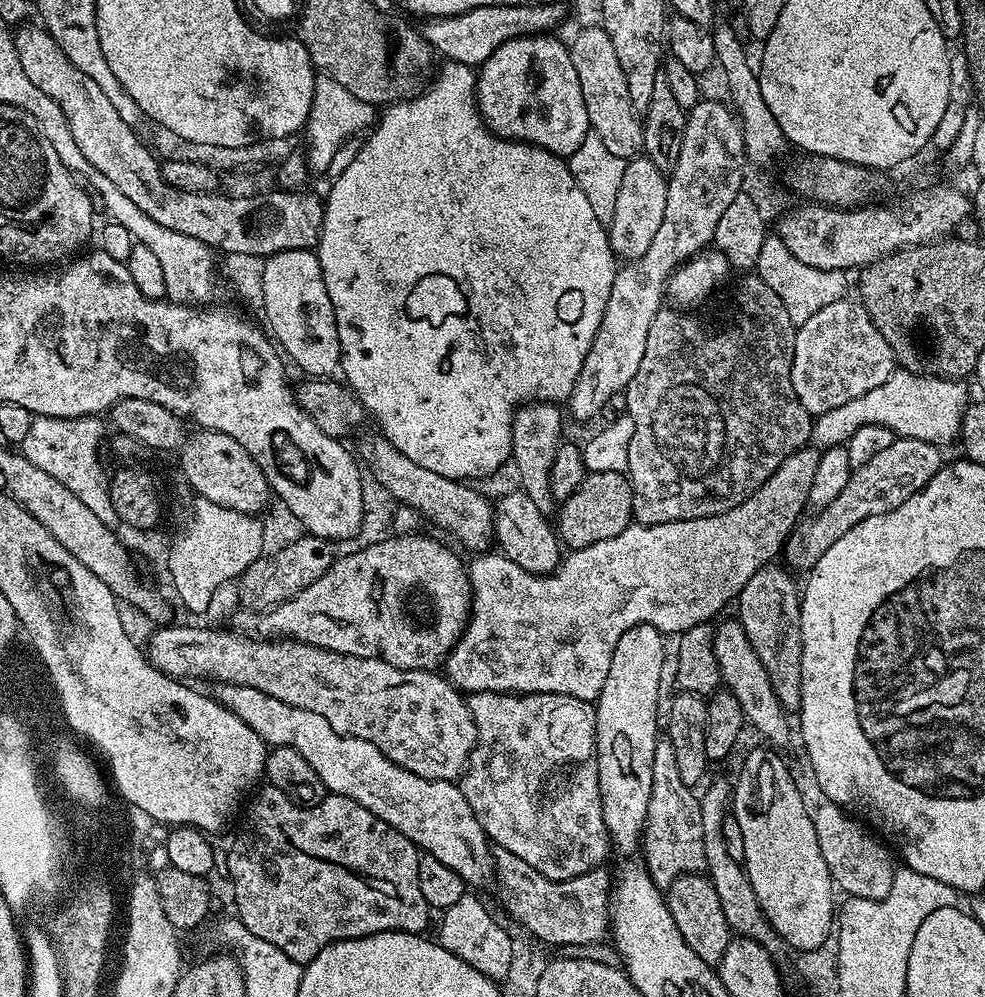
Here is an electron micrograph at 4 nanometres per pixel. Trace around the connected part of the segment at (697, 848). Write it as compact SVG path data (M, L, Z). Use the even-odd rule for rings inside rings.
M670 746L654 750L654 778L644 822L642 863L661 890L668 889L680 876L699 873L705 867L700 801L690 785L682 782Z

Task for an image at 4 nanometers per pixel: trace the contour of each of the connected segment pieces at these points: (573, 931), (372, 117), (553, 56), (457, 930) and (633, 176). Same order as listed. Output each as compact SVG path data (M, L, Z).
M496 848L494 852L494 884L495 887L500 887L500 900L504 903L505 910L521 924L520 928L525 933L547 946L598 943L609 935L610 872L606 869L604 866L592 868L586 874L575 876L573 880L551 880L538 874L538 870L530 866L530 862L522 862L518 854L510 854L505 848Z
M319 73L315 80L314 98L311 102L311 112L304 127L306 134L306 146L304 153L307 158L309 171L325 175L328 171L331 159L338 150L347 143L354 134L358 133L365 125L371 127L378 118L377 107L373 104L362 102L355 98L346 86L334 81L328 75Z
M552 34L516 36L514 39L506 41L502 46L498 46L498 50L494 50L494 54L490 54L490 58L486 58L486 62L479 65L476 72L476 105L480 107L480 114L484 117L488 129L496 135L505 136L508 140L520 140L524 144L533 144L539 148L545 148L548 152L553 152L556 156L567 158L574 154L574 150L578 150L578 146L582 146L582 142L588 137L590 125L586 114L586 102L582 98L582 85L578 82L578 73L574 71L569 45L565 41L563 44L562 41L555 40L554 37L555 35Z
M466 894L458 898L454 906L443 909L438 943L450 950L450 954L458 954L462 962L470 962L474 970L486 974L491 980L503 981L510 967L512 936L488 913L487 906L472 895L476 894Z
M641 154L625 163L618 202L614 202L614 218L606 225L612 253L621 261L637 260L646 254L662 222L662 214L666 214L667 189L668 176L647 156Z

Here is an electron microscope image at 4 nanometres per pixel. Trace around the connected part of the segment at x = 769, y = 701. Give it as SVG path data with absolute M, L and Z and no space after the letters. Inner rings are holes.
M732 618L715 625L713 629L712 645L714 646L715 660L719 666L723 685L738 698L738 706L742 706L744 719L752 724L765 736L767 743L772 746L784 744L788 740L788 720L784 708L778 702L774 690L770 686L769 676L757 652L750 646L746 638L744 627L739 619Z

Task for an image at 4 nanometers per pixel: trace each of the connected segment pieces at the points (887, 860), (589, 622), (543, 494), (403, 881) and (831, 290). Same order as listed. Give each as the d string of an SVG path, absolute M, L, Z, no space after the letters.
M820 802L812 812L814 834L818 834L818 846L822 846L822 858L830 870L833 881L848 896L881 900L890 892L897 865L892 864L893 853L887 843L879 844L862 825L859 819L851 820L849 813L839 804Z
M805 446L799 448L797 452L792 452L770 474L770 478L764 483L758 491L751 493L739 502L732 505L731 508L725 508L724 511L716 516L694 516L691 518L673 518L664 520L661 524L641 524L633 522L629 524L622 534L614 534L614 538L606 538L602 542L594 542L585 548L577 548L569 551L567 555L560 560L555 571L549 571L547 574L540 572L527 572L522 570L510 558L503 554L476 554L471 557L472 565L467 565L466 571L468 581L472 587L472 611L468 618L468 623L464 626L464 631L460 634L460 639L448 653L442 668L446 673L447 679L452 681L455 688L460 689L461 693L471 694L473 692L511 692L513 694L523 694L525 692L553 692L563 696L573 696L579 700L595 701L600 695L600 683L606 678L610 670L610 658L618 638L630 626L639 624L649 624L657 628L661 634L676 632L683 634L699 624L708 624L711 616L716 616L728 603L735 601L740 595L740 591L754 578L754 574L759 572L769 562L781 555L782 547L790 533L797 527L796 519L803 514L804 508L808 504L808 495L810 494L810 482L814 478L814 470L818 470L821 449L816 446Z
M525 402L512 413L512 454L511 463L516 463L520 475L519 487L545 514L551 513L554 497L549 484L551 464L557 448L562 443L560 437L560 412L552 402Z
M271 786L262 788L255 793L256 801L249 806L248 813L244 816L244 825L241 826L240 833L237 834L236 841L233 842L232 849L228 852L228 876L232 879L232 896L236 899L237 913L235 912L235 915L240 924L246 926L246 930L250 930L250 934L258 934L258 938L278 946L278 950L282 950L286 958L294 958L294 962L306 966L322 949L339 940L353 940L359 936L373 936L379 932L420 934L425 931L424 927L428 924L430 909L426 898L422 898L422 886L418 886L418 866L422 852L414 842L410 842L410 838L406 838L406 834L394 830L394 826L382 822L382 818L370 814L366 806L358 806L358 802L345 796L328 794L325 795L321 804L315 804L313 808L301 808L290 798L286 798L282 790Z
M779 234L765 235L762 246L758 250L758 258L754 269L755 275L759 276L778 298L782 298L782 306L786 306L786 314L790 314L790 322L797 326L806 322L808 318L817 314L830 302L838 302L845 299L848 288L847 275L838 270L818 270L814 266L806 266L806 262L800 262L790 254L786 248L786 242L782 242Z

